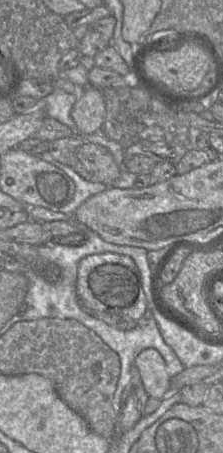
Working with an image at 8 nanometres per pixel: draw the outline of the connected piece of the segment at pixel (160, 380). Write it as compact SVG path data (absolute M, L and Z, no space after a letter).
M146 348L136 356L134 363L139 371L144 389L148 396L162 400L170 390L171 377L166 372L165 361L161 354L154 348Z

